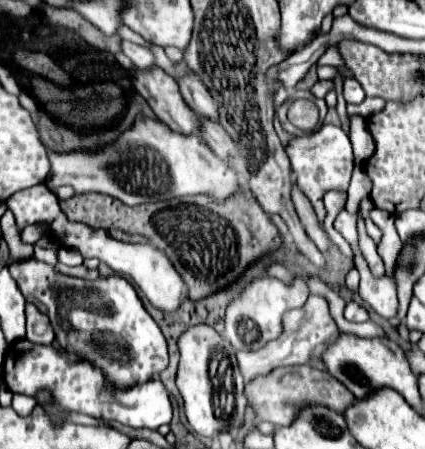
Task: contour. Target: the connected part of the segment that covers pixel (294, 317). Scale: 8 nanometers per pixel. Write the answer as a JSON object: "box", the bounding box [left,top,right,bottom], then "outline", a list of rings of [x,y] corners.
{"box":[237,294,339,380],"outline":[[[311,294],[309,300],[305,302],[305,306],[285,312],[283,332],[279,334],[279,338],[267,342],[259,350],[237,352],[237,360],[239,360],[239,368],[243,372],[243,378],[249,380],[251,376],[263,376],[263,372],[269,372],[269,368],[277,368],[277,366],[307,364],[319,352],[319,348],[323,348],[329,340],[333,340],[337,336],[337,332],[339,332],[339,328],[329,312],[329,302],[325,298]]]}

